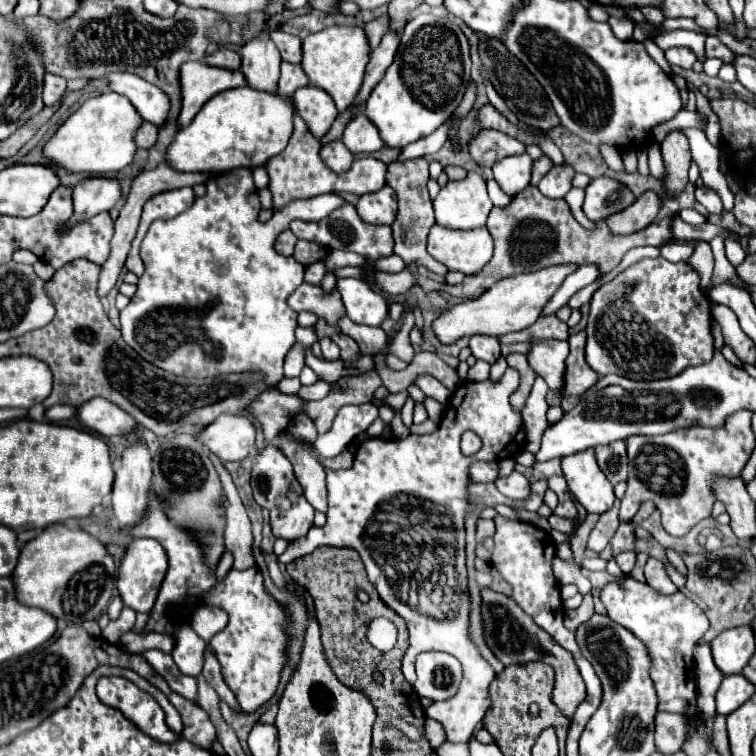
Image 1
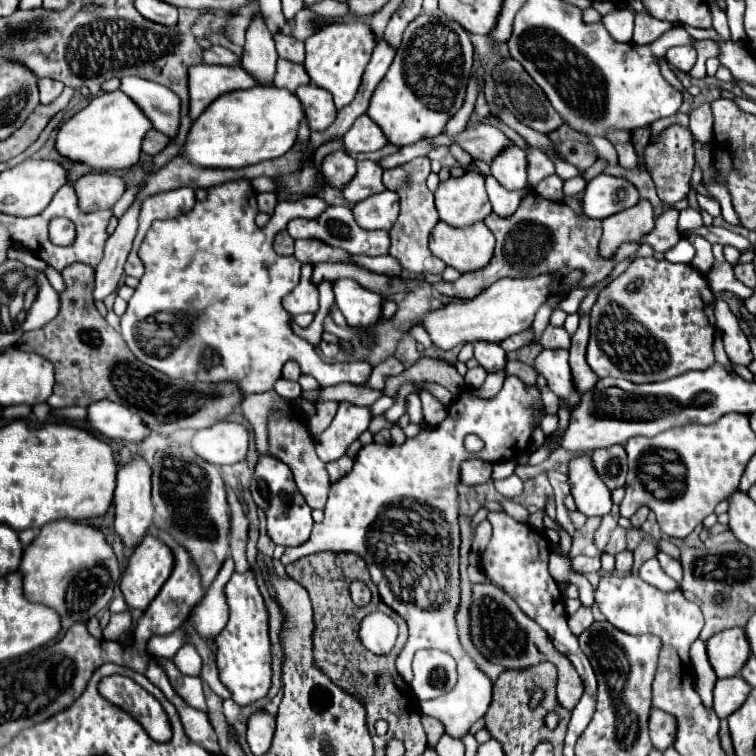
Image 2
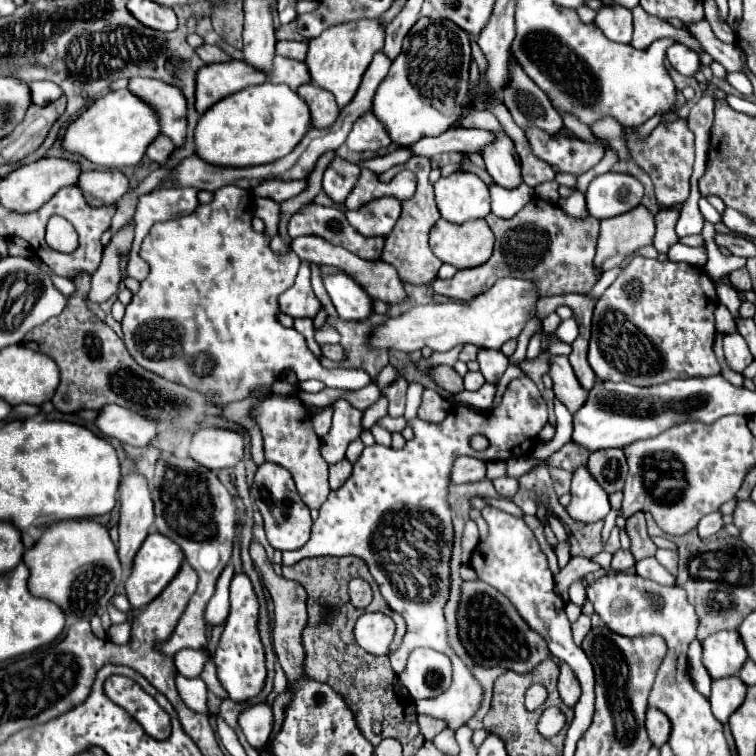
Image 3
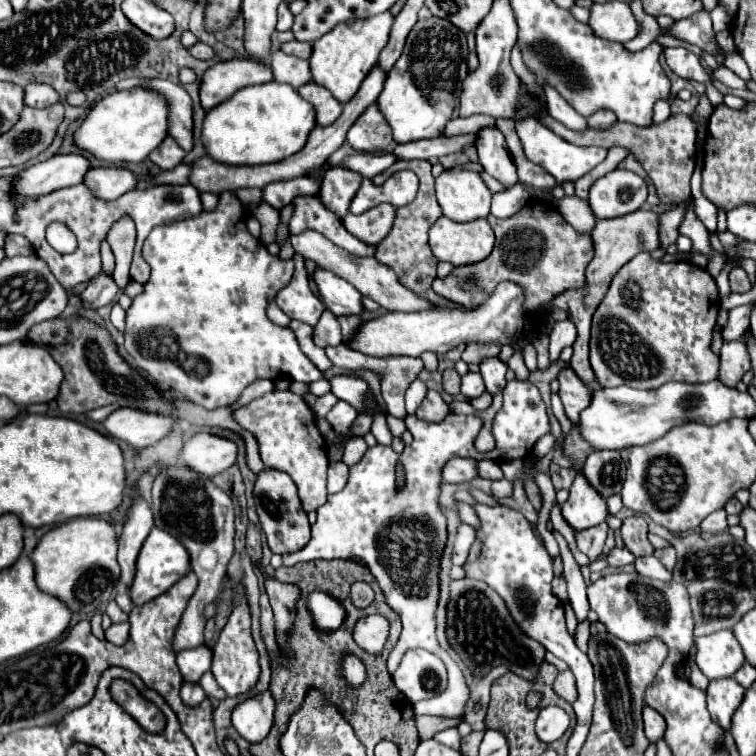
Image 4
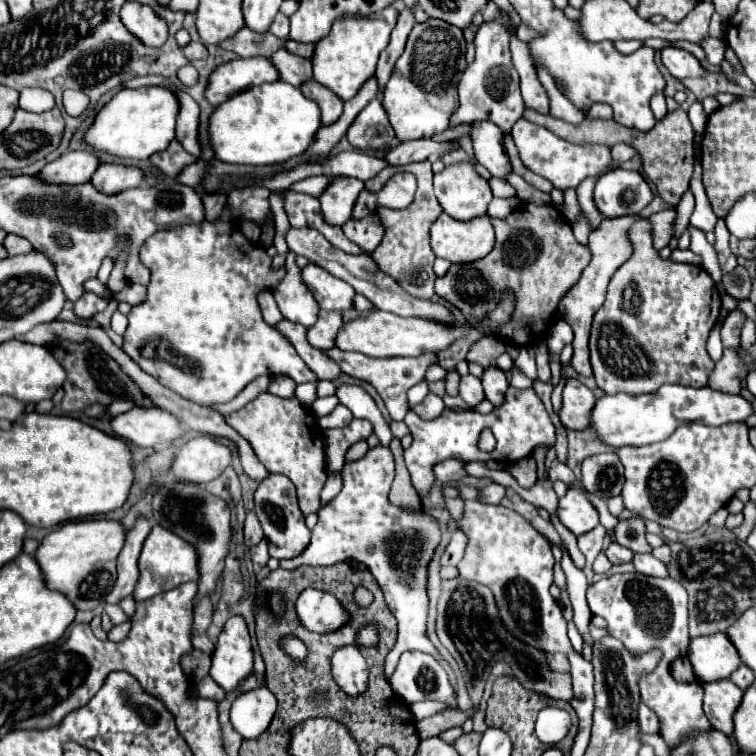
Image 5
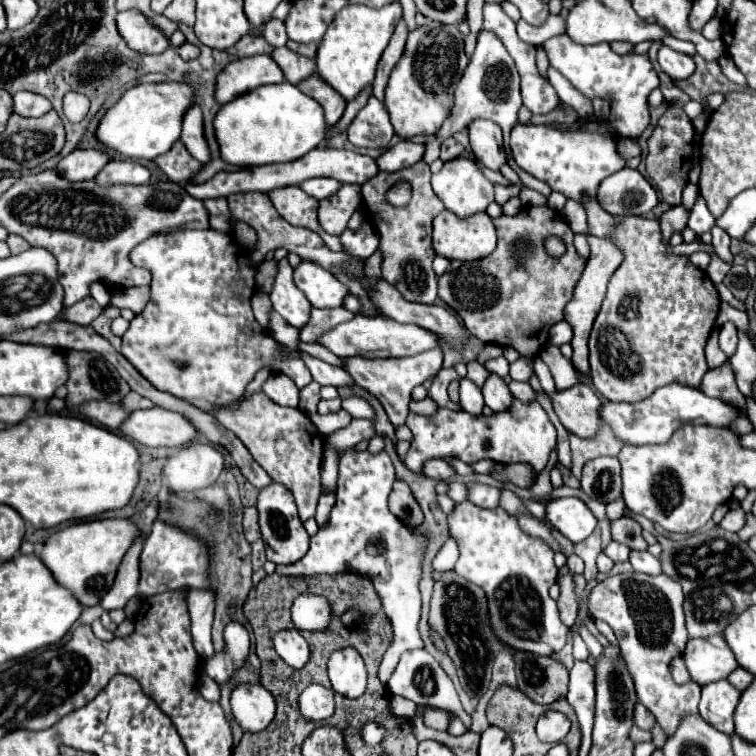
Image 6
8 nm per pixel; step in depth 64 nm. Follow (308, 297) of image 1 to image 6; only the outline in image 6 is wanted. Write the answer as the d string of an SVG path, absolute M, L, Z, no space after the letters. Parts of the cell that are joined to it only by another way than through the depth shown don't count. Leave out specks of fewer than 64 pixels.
M283 258L279 262L276 280L274 280L272 292L270 292L270 300L272 300L274 310L284 320L288 320L288 324L300 328L302 324L306 324L310 320L312 304L308 302L304 292L300 292L298 286L294 284L293 271L287 258Z

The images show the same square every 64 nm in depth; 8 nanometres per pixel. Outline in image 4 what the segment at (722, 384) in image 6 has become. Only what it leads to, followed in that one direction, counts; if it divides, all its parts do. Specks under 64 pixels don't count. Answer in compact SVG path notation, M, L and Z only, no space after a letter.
M724 340L724 346L720 350L720 374L718 380L722 380L728 386L736 386L736 382L744 376L744 372L750 368L750 354L744 340Z

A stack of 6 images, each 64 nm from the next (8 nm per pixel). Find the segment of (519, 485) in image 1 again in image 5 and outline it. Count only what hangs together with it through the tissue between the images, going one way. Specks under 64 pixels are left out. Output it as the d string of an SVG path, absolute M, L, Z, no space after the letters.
M492 482L490 486L480 490L480 502L486 502L486 504L500 504L500 500L504 496L506 496L506 488L496 482Z

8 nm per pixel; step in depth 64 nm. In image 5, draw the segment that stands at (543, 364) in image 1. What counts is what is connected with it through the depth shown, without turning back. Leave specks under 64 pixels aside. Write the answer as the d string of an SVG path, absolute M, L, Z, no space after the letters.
M568 378L562 392L562 410L560 420L566 428L584 430L588 428L588 412L592 410L596 396L580 380Z

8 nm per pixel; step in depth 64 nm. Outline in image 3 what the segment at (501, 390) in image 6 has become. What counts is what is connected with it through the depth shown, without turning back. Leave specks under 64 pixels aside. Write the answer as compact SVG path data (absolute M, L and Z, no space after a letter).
M480 348L476 360L480 364L480 372L484 374L484 378L488 382L498 382L510 364L508 356L504 356L500 350L492 350L492 348Z

